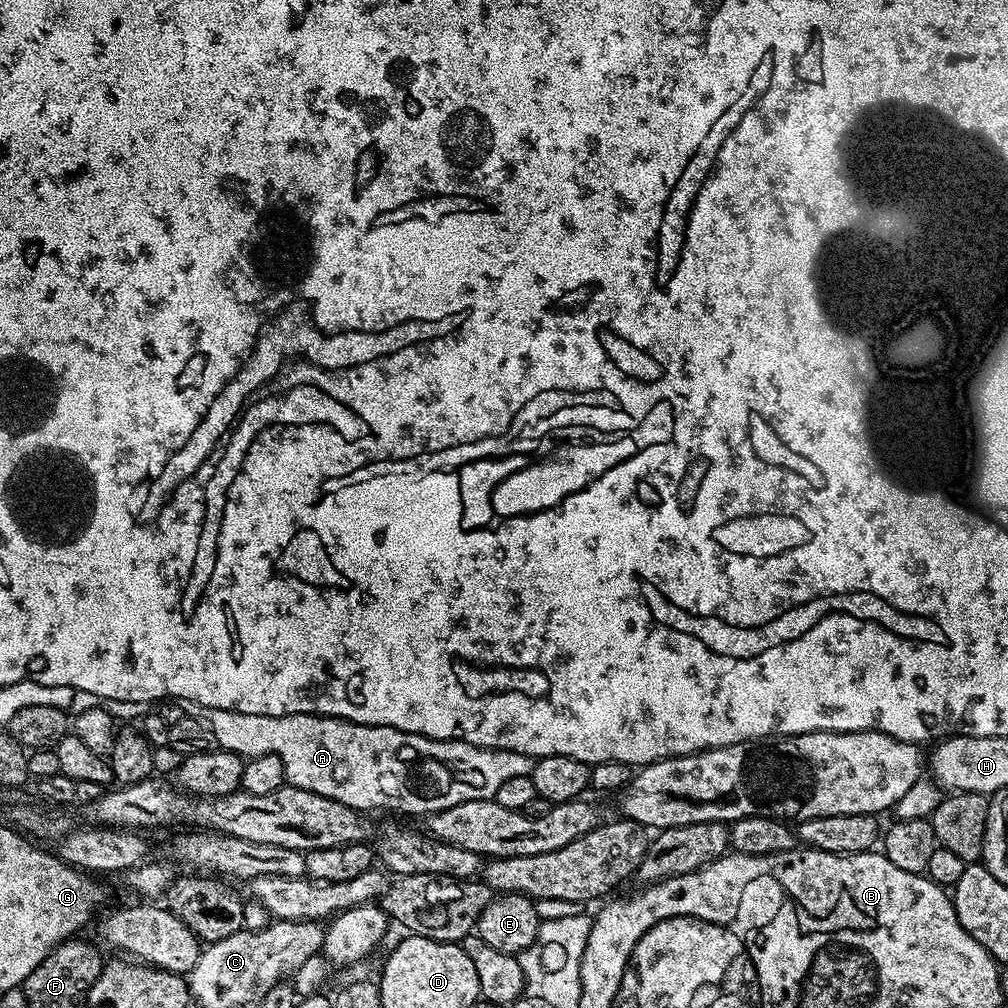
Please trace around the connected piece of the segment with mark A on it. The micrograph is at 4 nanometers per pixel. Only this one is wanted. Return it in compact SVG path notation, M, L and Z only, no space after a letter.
M201 704L191 705L190 715L214 730L216 743L224 751L236 752L241 758L272 752L282 758L284 778L291 787L334 798L357 810L393 808L396 812L431 814L458 806L458 802L491 800L509 778L531 776L534 763L533 757L510 750L476 748L462 740L431 740L413 732L386 726L372 728L368 724L356 724L353 720L339 720L336 716L307 716L304 712L293 716L238 714L230 710L203 708Z

